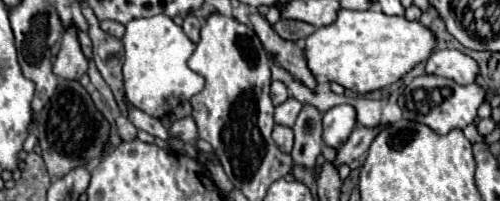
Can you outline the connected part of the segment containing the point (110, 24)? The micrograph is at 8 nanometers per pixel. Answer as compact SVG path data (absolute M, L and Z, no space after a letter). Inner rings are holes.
M101 21L101 29L105 33L109 33L109 35L113 35L113 37L119 37L119 39L125 33L125 27L121 23L117 23L117 21Z

